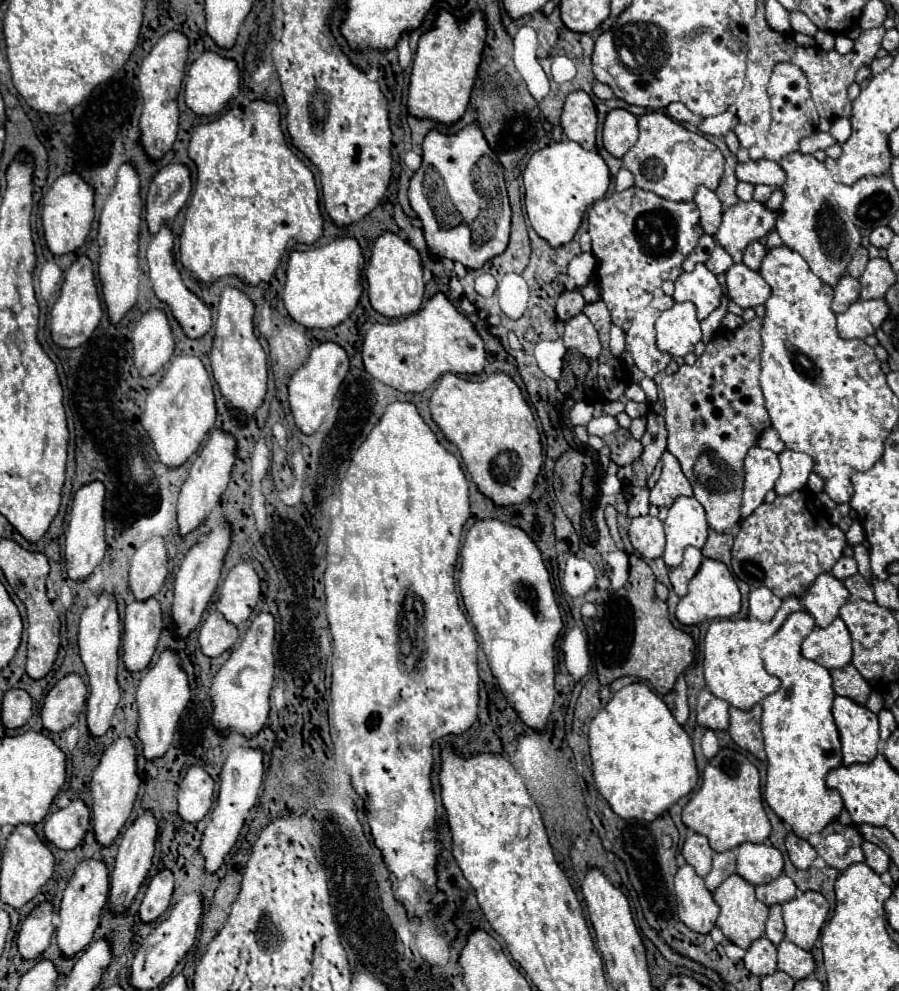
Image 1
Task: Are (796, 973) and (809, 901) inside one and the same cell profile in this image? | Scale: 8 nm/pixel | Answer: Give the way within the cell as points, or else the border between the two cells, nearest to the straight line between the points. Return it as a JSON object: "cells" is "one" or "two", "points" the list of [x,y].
{"cells":"two","points":[[785,938],[787,941],[795,943],[797,947],[802,947],[803,949],[805,949],[805,951],[810,951]]}

